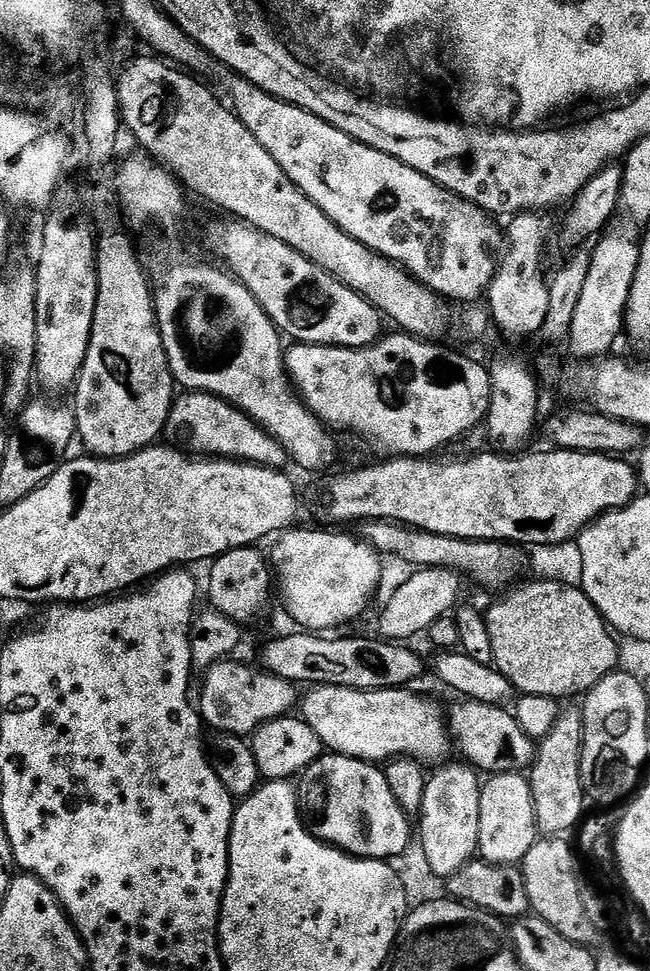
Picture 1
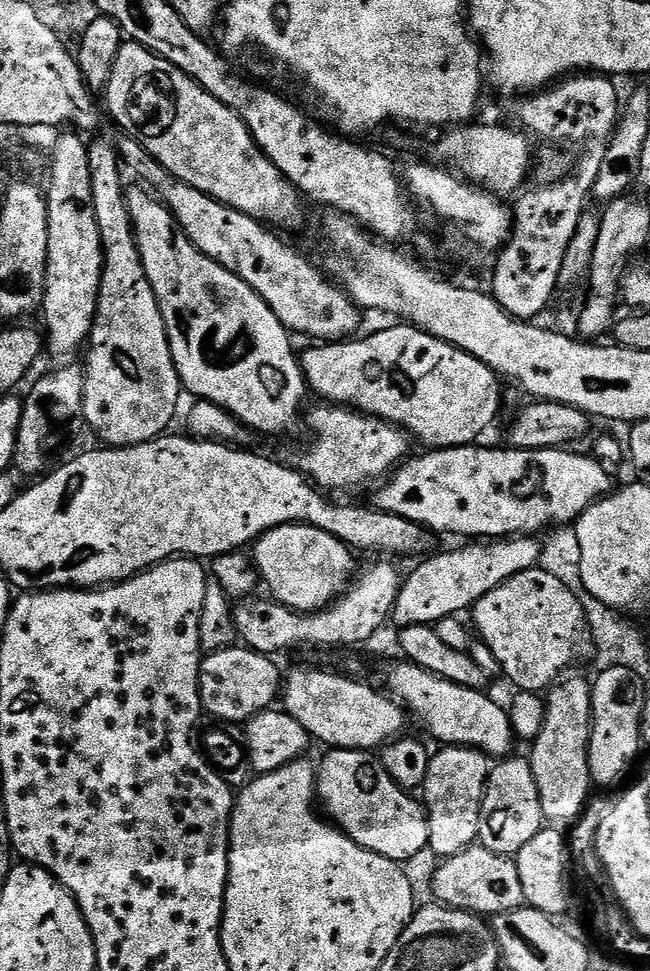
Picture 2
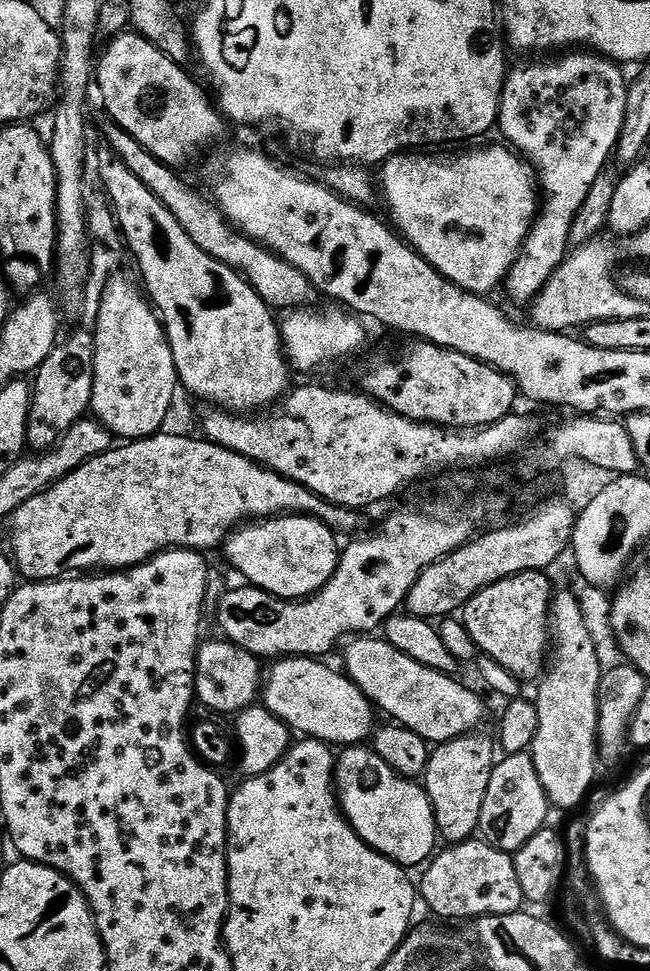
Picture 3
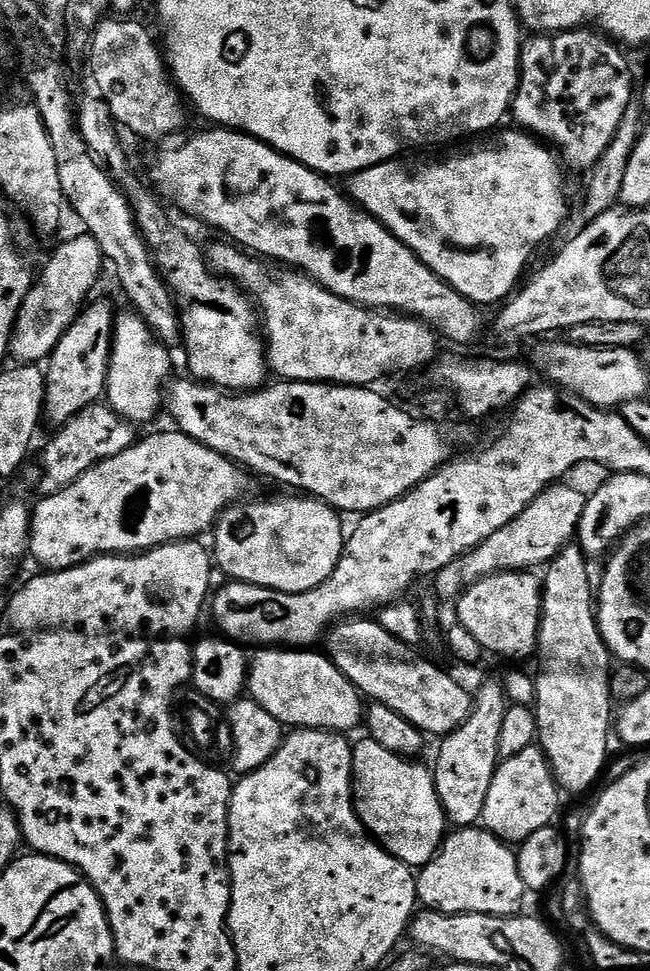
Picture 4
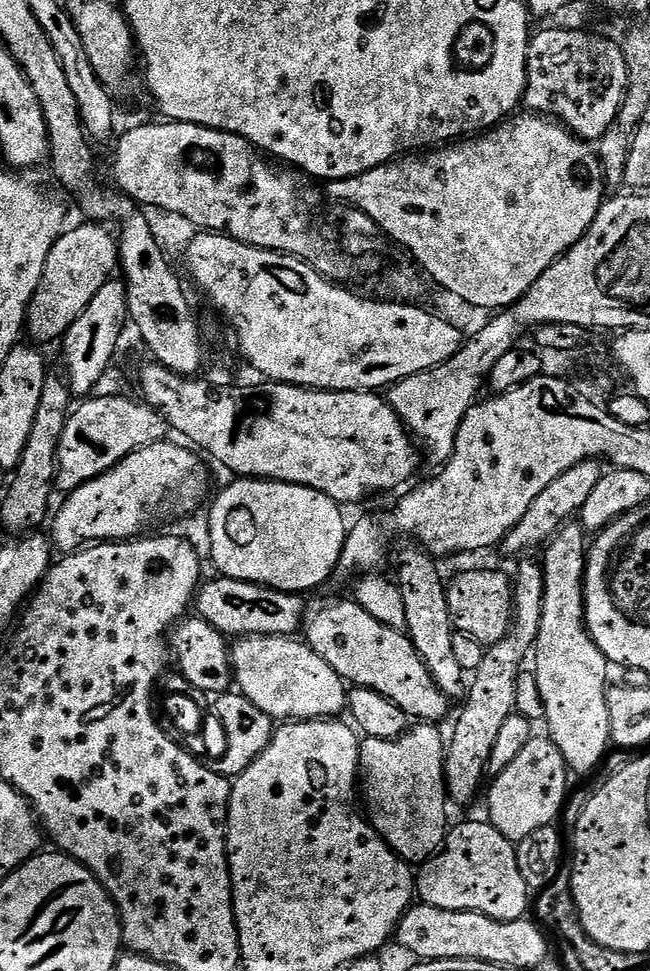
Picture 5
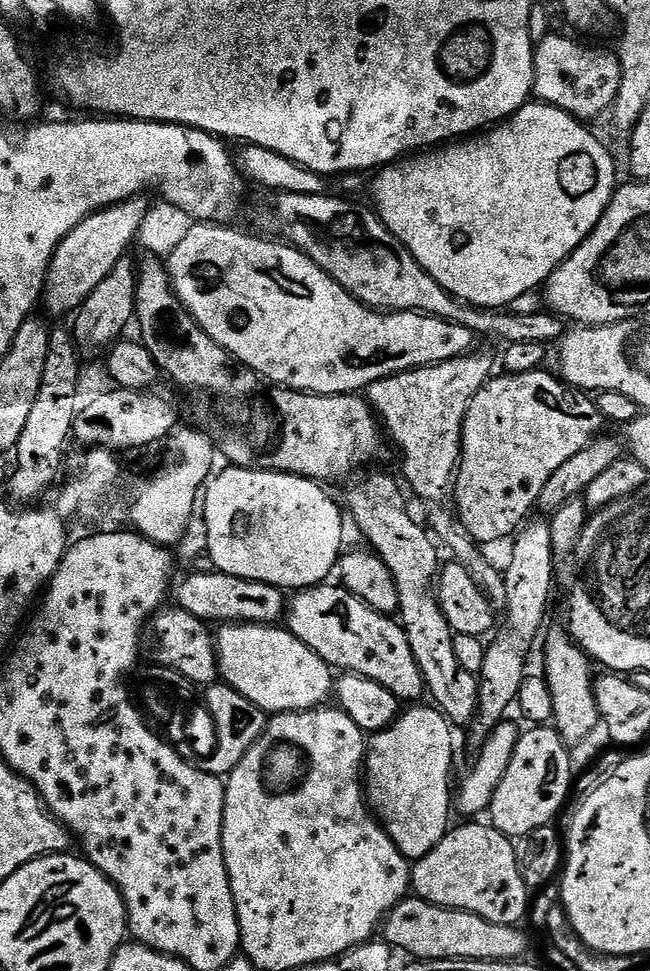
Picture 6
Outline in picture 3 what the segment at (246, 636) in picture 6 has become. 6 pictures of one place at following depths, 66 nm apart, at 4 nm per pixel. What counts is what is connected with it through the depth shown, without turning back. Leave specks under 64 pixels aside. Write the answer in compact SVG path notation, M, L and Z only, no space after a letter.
M289 656L275 661L272 669L267 669L262 684L262 704L271 710L293 733L304 738L323 740L329 746L360 746L373 735L372 712L374 705L362 694L362 690L343 671L335 672L324 665L325 661L311 656Z

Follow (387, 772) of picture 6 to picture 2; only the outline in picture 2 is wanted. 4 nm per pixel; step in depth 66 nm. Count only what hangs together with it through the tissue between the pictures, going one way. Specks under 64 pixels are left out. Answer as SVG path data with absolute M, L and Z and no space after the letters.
M333 748L318 760L316 798L323 815L358 846L397 862L412 860L428 847L428 813L411 791L402 789L371 751Z

